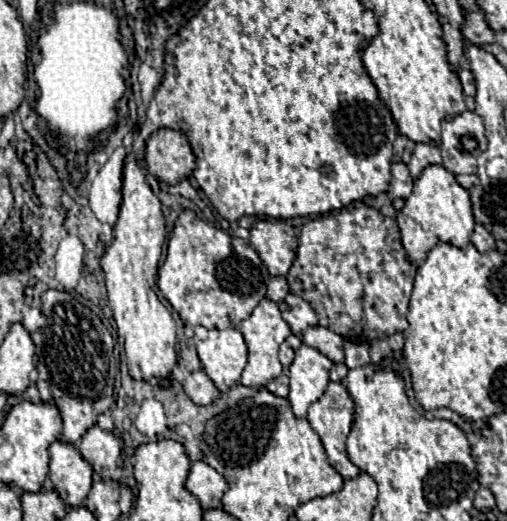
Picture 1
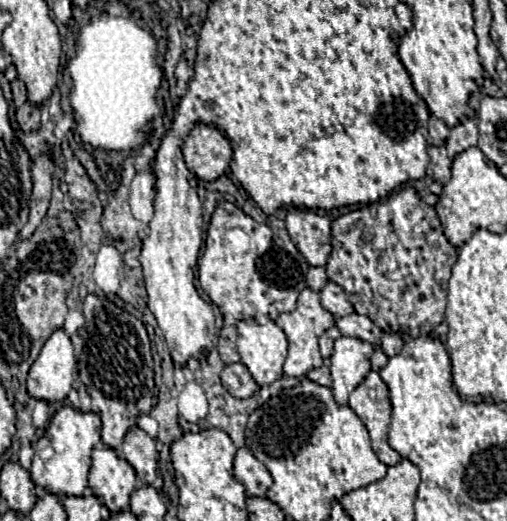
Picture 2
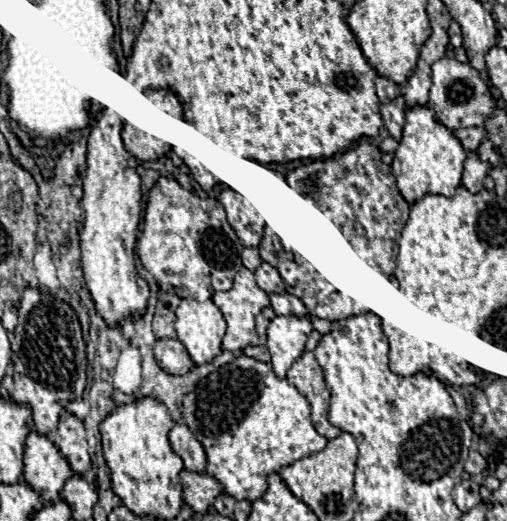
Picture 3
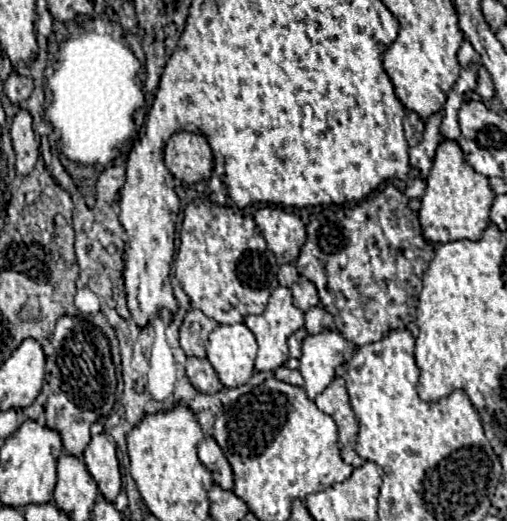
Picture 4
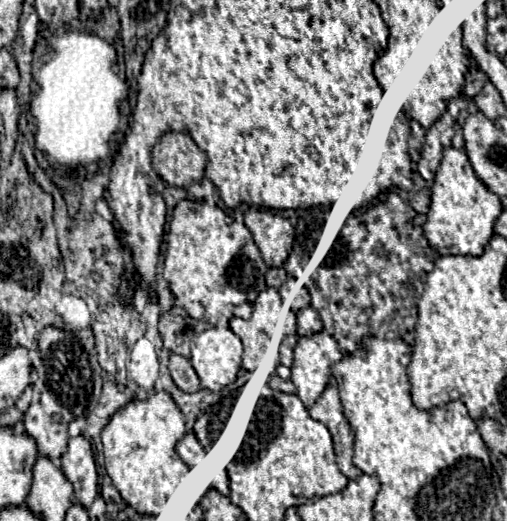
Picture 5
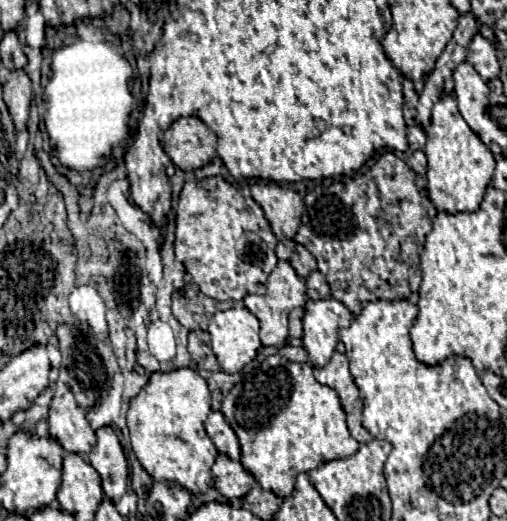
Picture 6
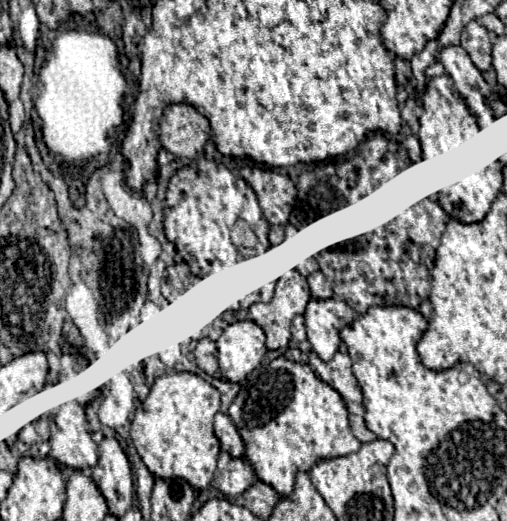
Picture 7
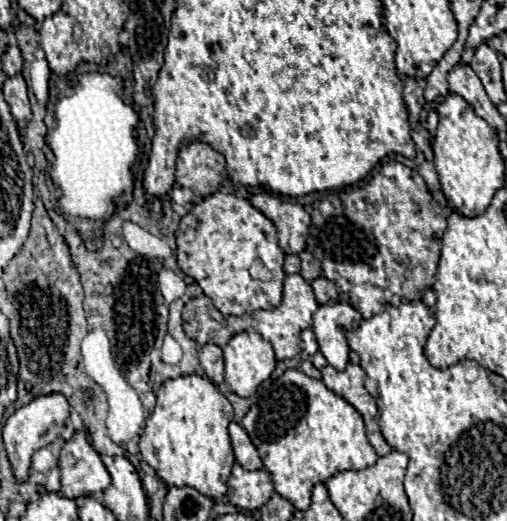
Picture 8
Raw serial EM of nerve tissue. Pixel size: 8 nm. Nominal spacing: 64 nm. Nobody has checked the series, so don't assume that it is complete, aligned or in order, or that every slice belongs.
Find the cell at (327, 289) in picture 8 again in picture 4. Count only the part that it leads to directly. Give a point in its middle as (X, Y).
(317, 319)

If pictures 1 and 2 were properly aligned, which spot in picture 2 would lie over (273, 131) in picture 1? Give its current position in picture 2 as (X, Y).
(309, 124)

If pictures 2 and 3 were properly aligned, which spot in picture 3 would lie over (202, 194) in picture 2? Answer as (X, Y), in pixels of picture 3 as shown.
(141, 173)

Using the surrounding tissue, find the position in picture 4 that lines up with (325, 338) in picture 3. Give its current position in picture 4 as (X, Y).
(358, 364)

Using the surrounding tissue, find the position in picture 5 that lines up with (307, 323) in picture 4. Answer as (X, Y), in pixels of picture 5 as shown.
(300, 332)

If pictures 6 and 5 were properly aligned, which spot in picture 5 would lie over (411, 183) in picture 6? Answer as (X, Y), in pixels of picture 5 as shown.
(414, 220)

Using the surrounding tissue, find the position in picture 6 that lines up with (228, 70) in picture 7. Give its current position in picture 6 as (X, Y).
(236, 84)

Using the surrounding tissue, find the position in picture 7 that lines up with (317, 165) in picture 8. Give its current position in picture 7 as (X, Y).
(302, 133)

